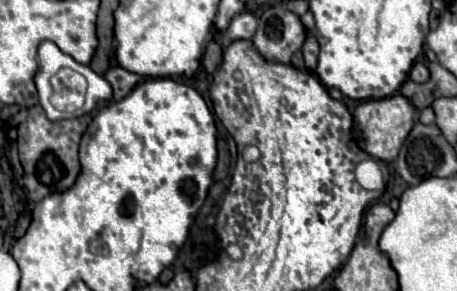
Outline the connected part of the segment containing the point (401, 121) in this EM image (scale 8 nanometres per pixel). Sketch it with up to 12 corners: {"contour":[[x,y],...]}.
{"contour":[[402,93],[362,101],[354,123],[360,147],[398,157],[418,111]]}

